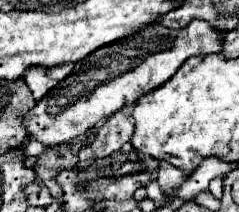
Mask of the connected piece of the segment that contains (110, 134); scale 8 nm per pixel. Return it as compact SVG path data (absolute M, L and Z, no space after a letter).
M118 110L114 114L110 114L102 126L92 128L96 132L96 138L88 144L84 144L78 152L78 168L86 168L94 158L104 158L116 150L122 148L122 144L126 144L134 132L134 124L128 118L128 114L124 110Z

